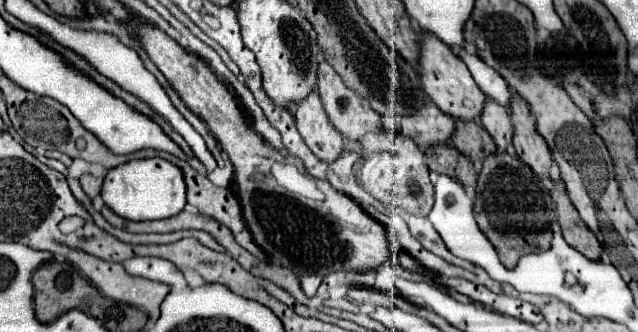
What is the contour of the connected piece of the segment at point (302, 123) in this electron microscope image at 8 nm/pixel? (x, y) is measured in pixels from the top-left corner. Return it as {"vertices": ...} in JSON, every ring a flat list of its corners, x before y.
{"vertices":[[311,92,301,104,297,104,295,122,301,138,319,160,333,162,341,156,343,138,337,134,333,124,329,124,317,92]]}

